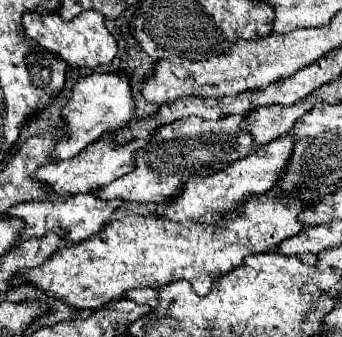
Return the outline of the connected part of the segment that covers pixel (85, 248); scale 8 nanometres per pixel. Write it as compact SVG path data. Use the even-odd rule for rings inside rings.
M263 194L249 198L213 224L173 222L161 216L125 216L105 224L103 230L89 240L59 246L45 264L31 270L19 270L17 278L65 306L79 310L99 310L123 296L129 288L159 288L175 280L191 282L193 290L199 296L205 296L213 286L213 276L227 274L239 268L245 256L269 252L283 240L299 234L303 224L297 216L303 208L305 204L297 198L277 196L271 200Z

